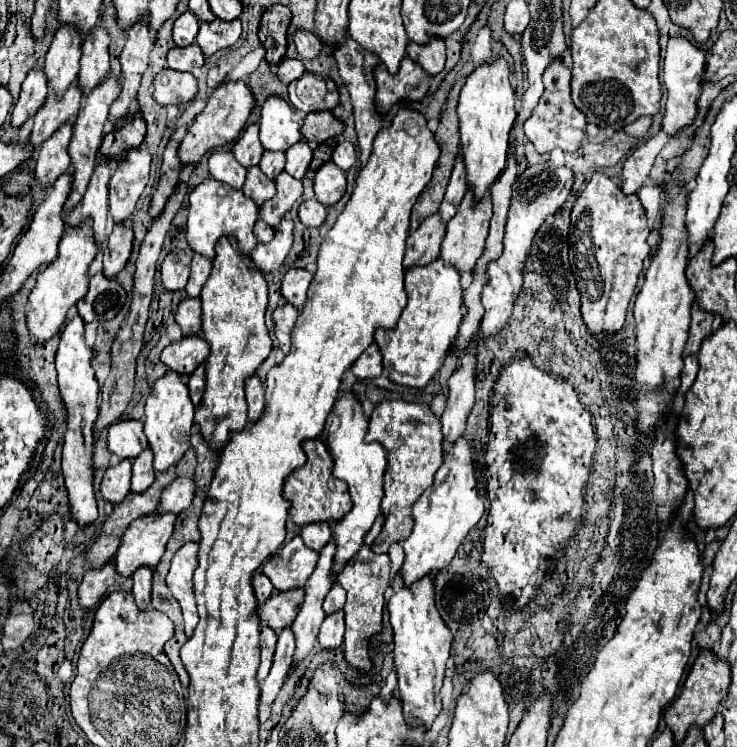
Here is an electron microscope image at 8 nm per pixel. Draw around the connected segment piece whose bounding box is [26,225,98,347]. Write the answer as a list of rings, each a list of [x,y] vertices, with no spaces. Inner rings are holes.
[[[82,225],[78,229],[74,227],[66,227],[62,241],[58,245],[58,259],[52,261],[44,271],[38,273],[38,281],[28,297],[28,311],[26,311],[26,325],[28,325],[28,333],[32,337],[32,343],[38,347],[42,343],[46,343],[50,337],[54,337],[70,307],[74,307],[88,289],[88,281],[86,281],[86,271],[90,267],[90,261],[96,257],[98,247],[94,243],[94,235],[92,235],[92,227],[90,225]]]

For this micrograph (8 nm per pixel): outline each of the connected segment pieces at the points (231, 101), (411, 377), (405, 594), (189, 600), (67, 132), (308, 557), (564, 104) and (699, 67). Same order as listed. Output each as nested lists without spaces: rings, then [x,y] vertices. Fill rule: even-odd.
[[[226,81],[226,83],[218,85],[212,91],[212,95],[208,97],[208,103],[202,109],[202,113],[196,115],[194,123],[188,127],[188,133],[180,143],[178,155],[182,159],[182,165],[198,165],[198,161],[202,159],[202,155],[206,151],[222,147],[228,141],[236,139],[240,135],[242,127],[246,125],[246,119],[252,113],[254,105],[256,105],[256,97],[254,97],[252,89],[248,87],[248,83],[244,83],[244,81]]]
[[[442,259],[430,265],[418,265],[406,269],[406,293],[408,305],[404,307],[394,329],[378,329],[374,341],[350,367],[358,379],[374,379],[382,373],[382,363],[392,381],[406,387],[424,387],[434,373],[442,367],[446,353],[456,341],[458,327],[462,323],[462,285],[460,273],[454,267],[446,267]]]
[[[396,573],[392,579],[392,591],[394,595],[388,601],[388,611],[394,629],[394,667],[398,671],[398,693],[404,705],[404,717],[410,725],[422,723],[430,727],[442,709],[440,689],[454,635],[450,633],[448,625],[436,609],[436,591],[432,575],[422,577],[422,581],[416,581],[414,585],[402,585]]]
[[[190,541],[190,543],[182,545],[182,549],[178,549],[178,553],[174,555],[170,571],[166,575],[166,585],[182,607],[184,629],[186,629],[188,637],[192,635],[192,631],[198,623],[196,601],[194,601],[194,585],[192,585],[192,573],[198,565],[196,555],[198,555],[198,543]]]
[[[64,123],[38,151],[34,179],[42,189],[52,189],[54,181],[68,173],[70,157],[68,157],[68,143],[72,137],[72,125]]]
[[[296,535],[290,543],[282,545],[264,565],[262,573],[272,581],[278,591],[304,587],[318,561],[318,551],[304,545]]]
[[[558,59],[544,71],[544,87],[546,87],[544,95],[540,97],[540,103],[534,109],[534,113],[524,123],[524,133],[534,143],[538,153],[550,153],[554,149],[574,151],[580,147],[584,139],[586,117],[576,109],[576,105],[570,99],[570,77],[572,77],[570,69],[566,69],[564,63]]]
[[[674,35],[668,41],[666,59],[664,59],[664,85],[668,91],[666,99],[666,115],[662,121],[662,129],[668,135],[676,135],[680,129],[690,125],[696,117],[696,101],[700,97],[700,81],[706,65],[706,51],[686,39],[684,35]]]

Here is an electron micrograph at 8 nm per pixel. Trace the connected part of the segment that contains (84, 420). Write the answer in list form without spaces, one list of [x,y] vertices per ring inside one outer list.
[[[76,315],[60,333],[60,347],[56,353],[56,369],[58,369],[58,385],[62,393],[62,401],[66,405],[66,433],[64,433],[64,451],[62,451],[62,471],[66,479],[68,499],[70,499],[70,517],[78,527],[92,525],[98,519],[98,507],[94,497],[94,435],[92,427],[98,417],[98,383],[94,371],[90,367],[90,359],[94,357],[92,349],[84,343],[84,321]]]

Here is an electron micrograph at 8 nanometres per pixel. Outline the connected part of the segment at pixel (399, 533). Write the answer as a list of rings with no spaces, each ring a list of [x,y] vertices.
[[[402,399],[380,401],[372,411],[366,437],[368,441],[382,443],[388,457],[382,499],[382,513],[386,515],[386,523],[382,535],[378,535],[376,543],[372,545],[374,553],[388,553],[392,543],[404,541],[410,535],[410,509],[414,501],[424,493],[424,489],[430,487],[438,465],[444,461],[440,419],[432,413],[428,403],[408,403]]]

